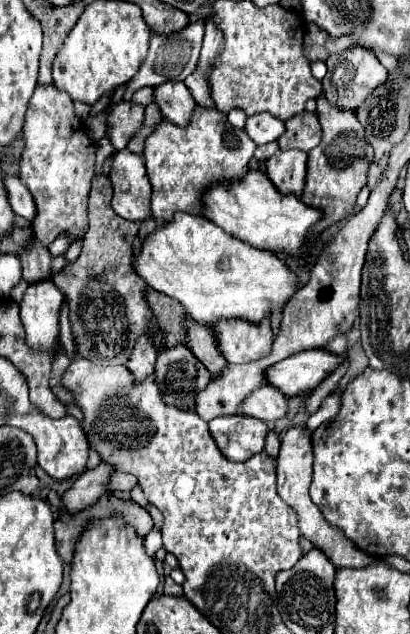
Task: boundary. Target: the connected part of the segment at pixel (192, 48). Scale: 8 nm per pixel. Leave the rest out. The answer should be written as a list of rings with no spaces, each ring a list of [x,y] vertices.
[[[198,19],[198,21],[190,23],[184,31],[174,33],[172,37],[156,35],[154,33],[152,39],[150,39],[148,55],[146,55],[138,75],[128,83],[124,99],[128,101],[136,89],[146,87],[146,85],[158,87],[164,81],[184,81],[194,71],[194,67],[196,67],[196,61],[198,61],[198,55],[200,55],[200,47],[202,47],[202,37],[204,37],[204,19]]]

